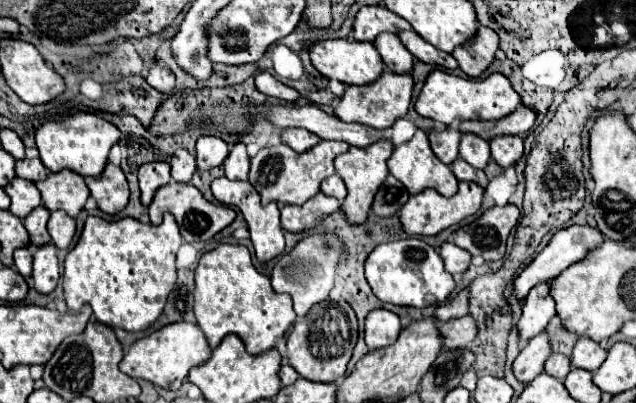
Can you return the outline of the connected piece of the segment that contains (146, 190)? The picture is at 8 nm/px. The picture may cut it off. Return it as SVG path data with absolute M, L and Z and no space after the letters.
M149 162L139 168L139 186L141 186L141 202L149 206L157 188L165 186L171 180L167 162Z

